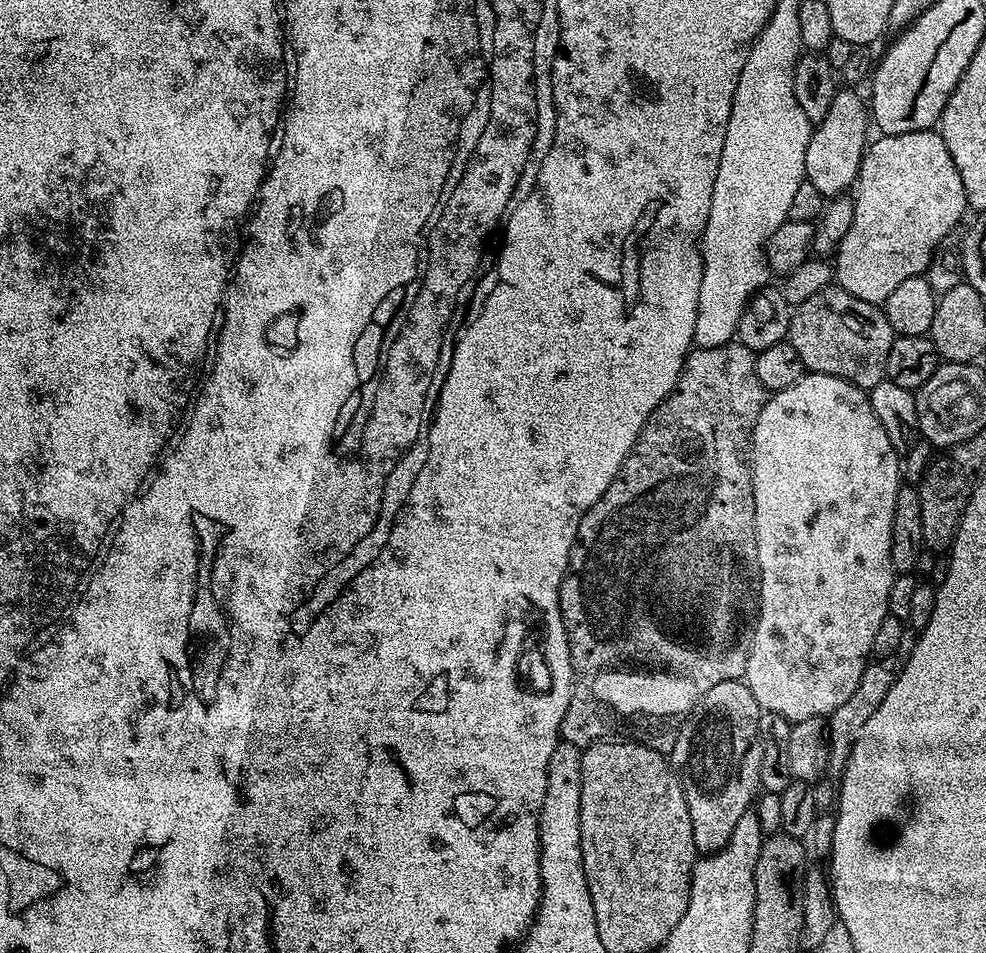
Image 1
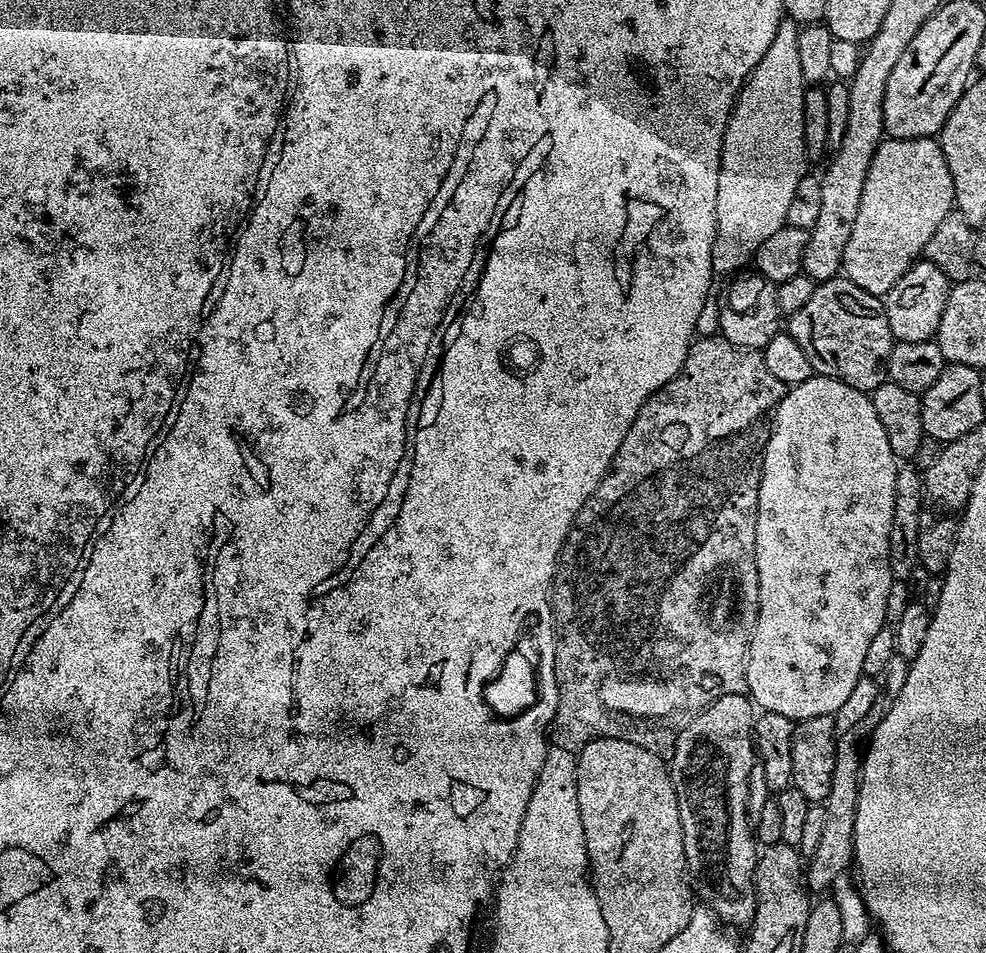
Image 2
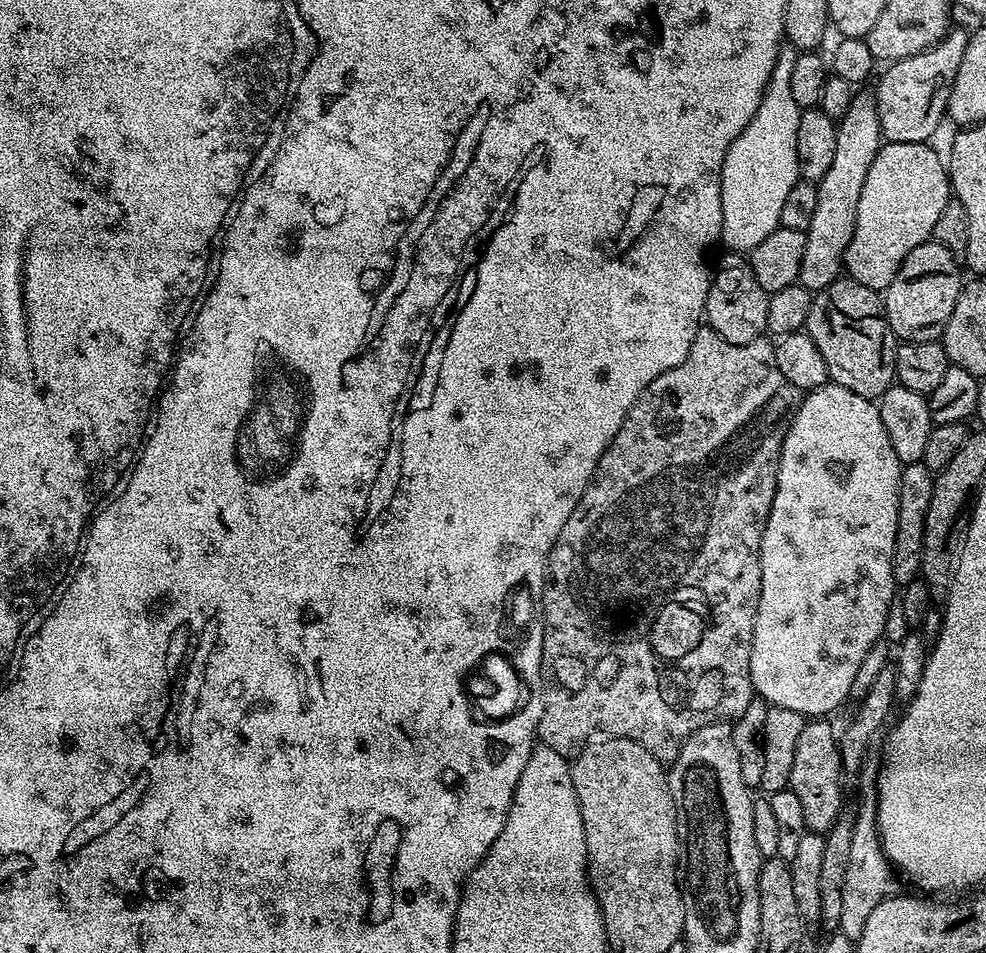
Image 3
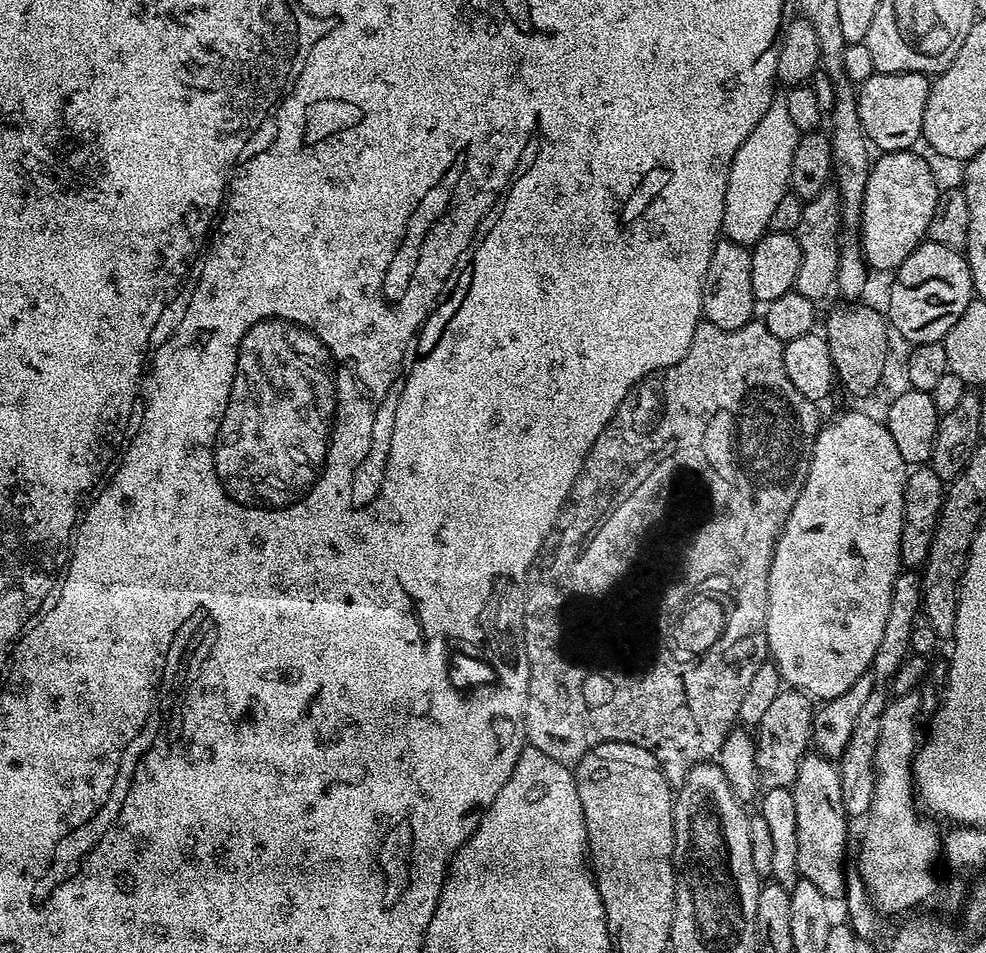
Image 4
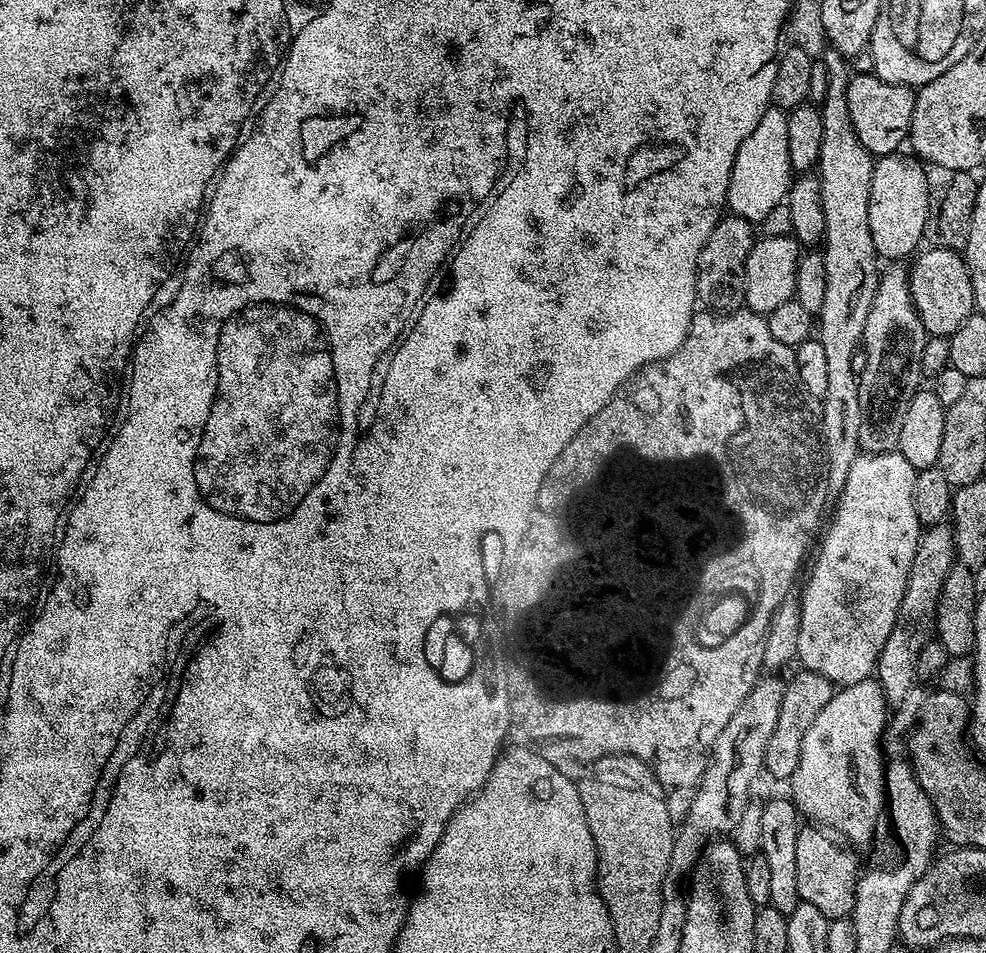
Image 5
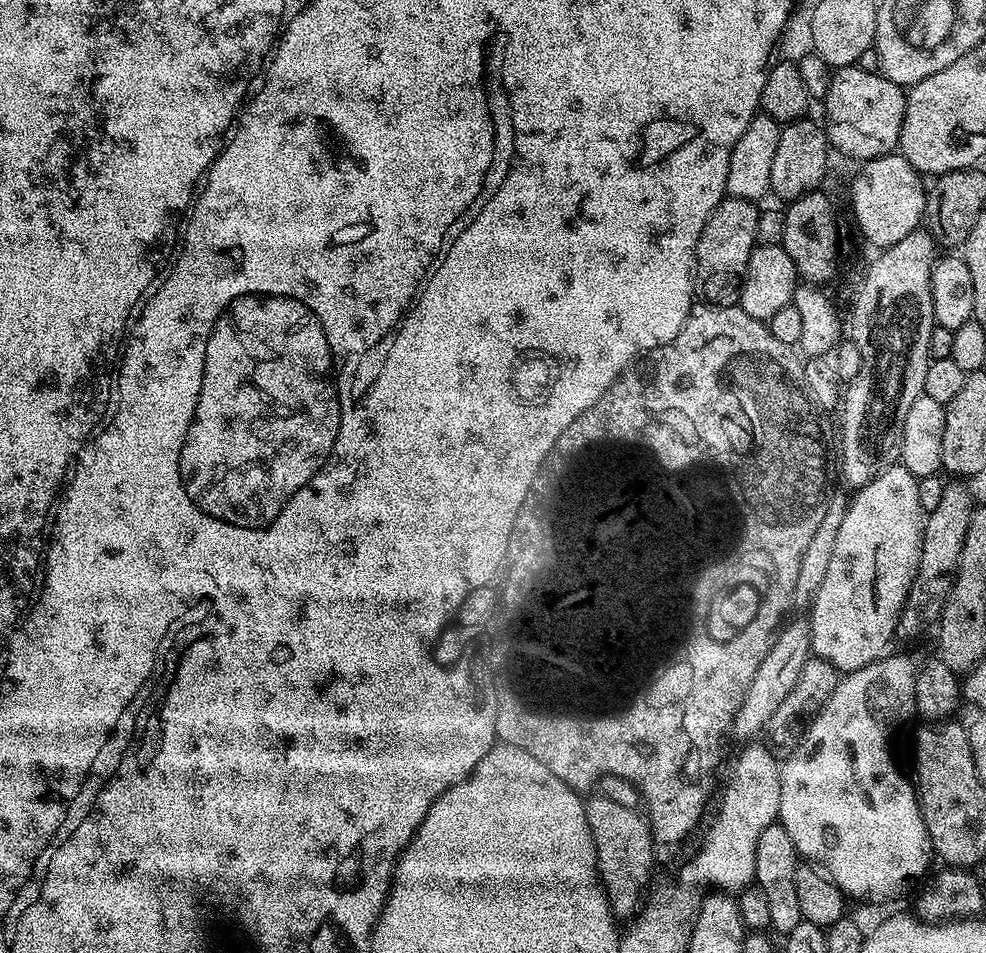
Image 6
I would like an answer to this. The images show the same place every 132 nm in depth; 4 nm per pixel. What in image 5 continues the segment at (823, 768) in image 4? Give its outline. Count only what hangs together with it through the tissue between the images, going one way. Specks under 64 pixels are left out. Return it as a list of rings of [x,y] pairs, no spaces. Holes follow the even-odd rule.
[[[804,826],[798,834],[798,894],[801,901],[815,906],[827,920],[851,917],[856,901],[858,867],[856,856],[847,847],[839,848],[823,827]]]

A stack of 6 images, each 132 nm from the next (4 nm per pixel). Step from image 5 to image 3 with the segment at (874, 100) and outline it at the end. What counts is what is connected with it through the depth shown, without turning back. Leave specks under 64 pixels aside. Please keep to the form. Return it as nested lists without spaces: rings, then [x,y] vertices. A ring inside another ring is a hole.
[[[953,27],[947,36],[938,41],[935,48],[889,63],[880,81],[875,81],[874,95],[878,122],[885,141],[914,142],[931,141],[940,119],[945,119],[948,106],[948,89],[958,78],[958,66],[962,66],[962,54],[966,54],[969,33]]]

